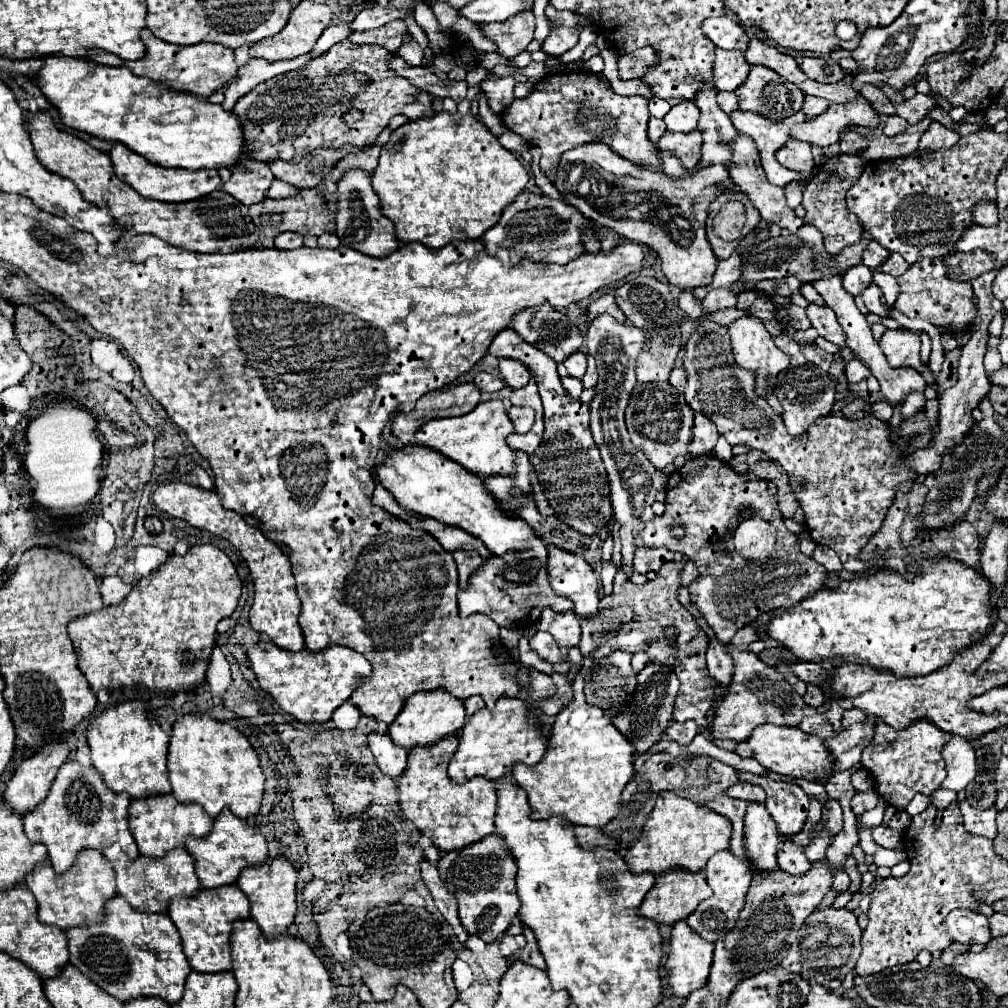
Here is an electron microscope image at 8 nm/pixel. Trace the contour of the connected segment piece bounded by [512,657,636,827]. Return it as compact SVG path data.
M584 657L578 677L572 681L574 697L558 713L554 721L552 743L546 757L536 765L514 765L512 777L526 791L532 819L548 819L558 815L572 825L602 827L618 815L620 793L630 781L634 769L634 745L612 725L600 707L584 699L584 677L593 665L592 657Z

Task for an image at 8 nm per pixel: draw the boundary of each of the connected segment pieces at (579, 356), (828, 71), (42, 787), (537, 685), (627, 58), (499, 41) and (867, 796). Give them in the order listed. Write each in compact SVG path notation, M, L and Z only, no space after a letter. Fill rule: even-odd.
M582 351L572 353L572 355L568 357L568 361L564 363L564 367L568 369L568 375L572 375L572 377L576 377L576 379L582 379L584 373L586 373L586 355L584 355Z
M796 57L800 69L818 83L838 83L846 75L846 71L832 57Z
M50 743L30 759L22 761L14 777L8 781L4 803L8 803L18 815L32 811L34 805L46 799L60 765L68 759L68 753L70 751L64 743Z
M540 671L530 673L530 689L532 689L534 699L554 695L554 683L550 681L550 677L546 673L540 673Z
M642 47L636 49L634 53L622 55L618 59L618 71L620 71L620 79L642 79L650 69L658 67L658 53L654 51L654 47Z
M532 11L518 13L516 17L502 23L480 25L484 35L498 45L498 53L512 59L528 47L534 39L534 15Z
M874 789L864 791L864 793L856 793L856 795L852 797L852 811L854 811L856 815L862 815L864 811L874 809L876 805L878 805L878 795L876 795Z

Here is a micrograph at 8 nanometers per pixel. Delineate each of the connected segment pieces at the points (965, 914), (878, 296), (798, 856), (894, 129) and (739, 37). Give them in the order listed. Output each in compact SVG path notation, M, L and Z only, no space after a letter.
M952 911L948 913L944 921L946 933L952 937L954 943L982 943L986 945L990 941L990 929L988 929L988 919L976 911Z
M870 283L868 289L862 291L862 299L864 299L870 313L876 313L880 317L888 317L888 307L882 301L882 291L880 291L880 287L876 283Z
M794 839L790 841L782 841L778 843L778 867L784 869L786 873L792 875L802 875L810 869L810 861L804 855L804 849L800 845L796 845Z
M890 115L890 117L886 119L884 133L886 133L886 135L898 135L900 131L906 129L906 125L908 125L908 123L906 123L902 117L898 117L898 115Z
M726 15L706 19L702 23L702 31L720 49L744 51L746 45L748 45L748 35L744 33L744 29L736 21L732 21L730 17L726 17Z

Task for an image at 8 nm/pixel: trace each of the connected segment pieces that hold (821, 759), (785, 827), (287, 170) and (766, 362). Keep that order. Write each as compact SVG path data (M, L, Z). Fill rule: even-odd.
M758 725L752 737L748 739L752 749L752 759L756 759L768 771L790 775L790 777L806 777L816 781L816 777L830 773L832 757L824 747L824 741L800 731L798 727L778 727L778 725Z
M738 773L742 781L752 781L766 791L766 807L778 825L782 837L802 831L808 817L808 795L800 785L774 785L772 779L754 773Z
M373 145L364 148L342 147L342 149L314 149L302 161L270 161L270 169L276 179L286 181L298 189L316 187L336 165L338 159L346 157L348 153L359 153L370 149Z
M740 317L736 319L734 323L728 325L728 331L730 331L730 341L732 341L732 353L734 353L734 359L738 365L742 365L744 369L752 369L756 371L756 393L758 395L764 395L766 391L770 391L776 383L776 375L788 367L790 363L790 355L780 351L776 345L774 345L774 337L766 331L762 319L758 317Z

